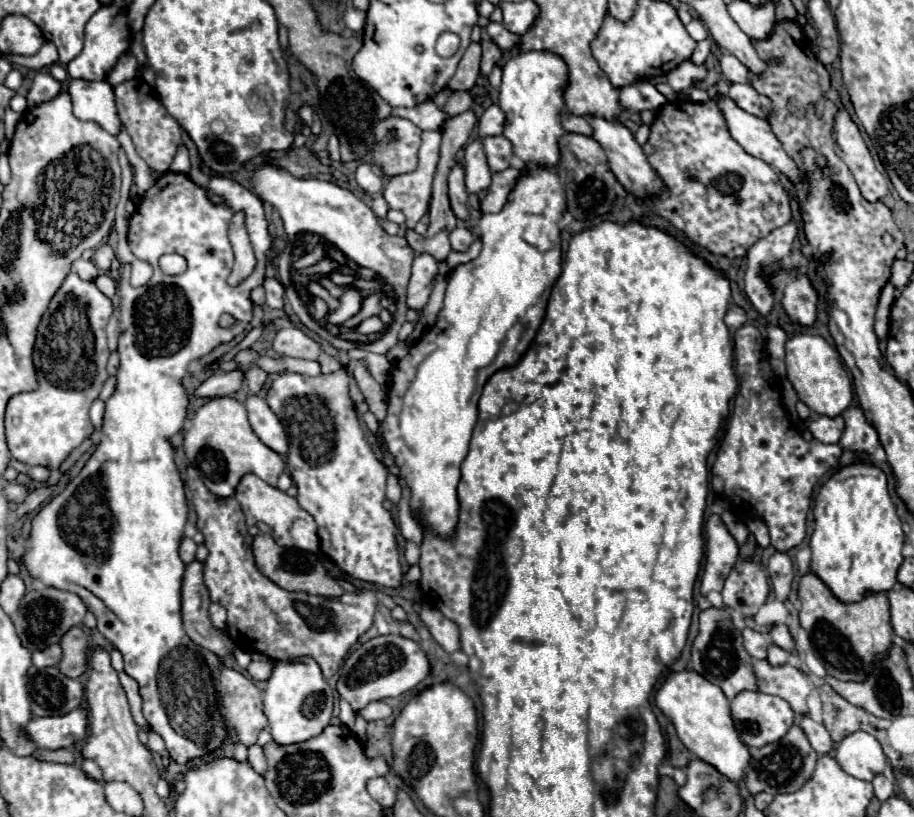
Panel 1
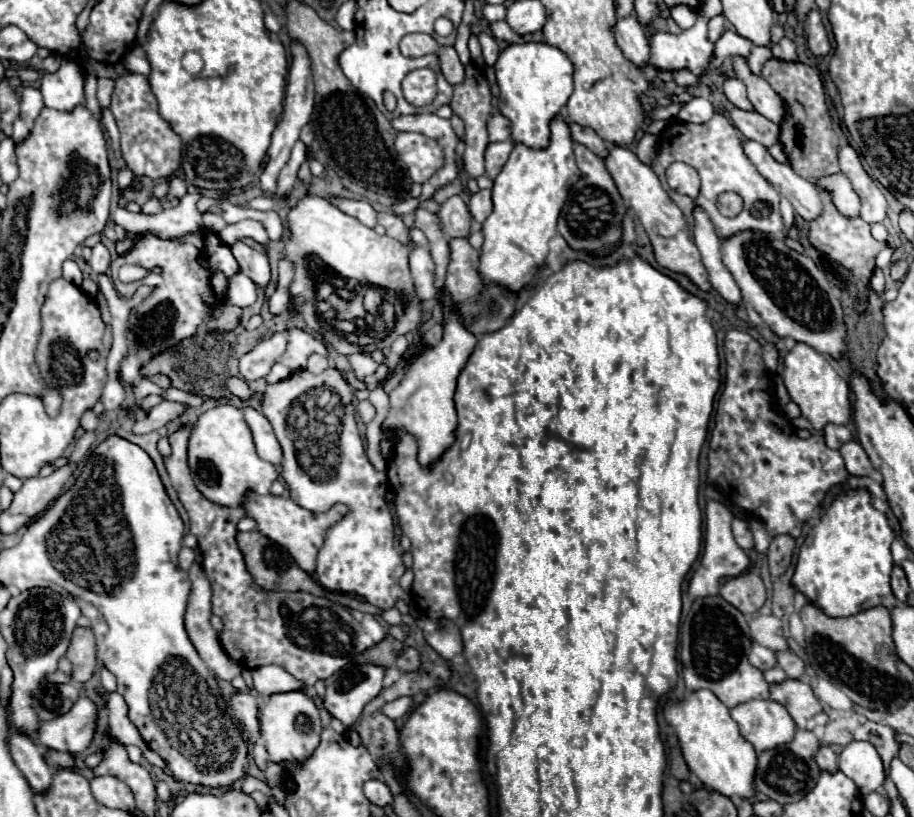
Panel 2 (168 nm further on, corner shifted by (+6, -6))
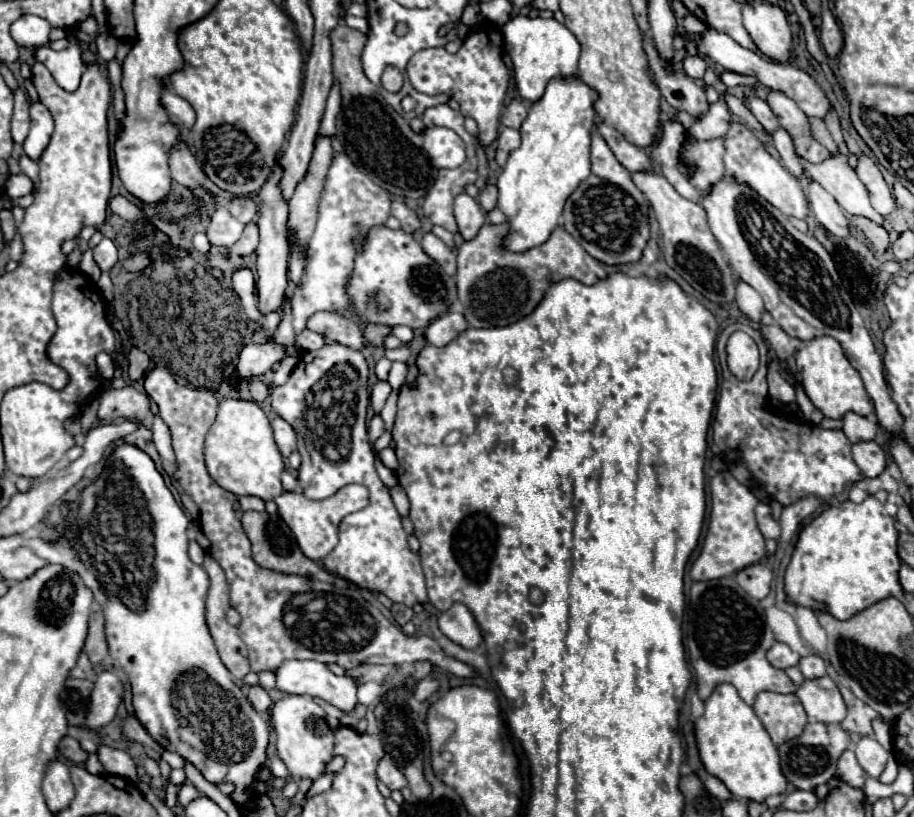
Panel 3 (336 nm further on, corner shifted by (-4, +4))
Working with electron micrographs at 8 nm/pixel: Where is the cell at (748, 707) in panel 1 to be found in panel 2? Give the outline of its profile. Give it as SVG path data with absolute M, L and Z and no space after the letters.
M752 699L734 707L730 713L756 751L774 749L794 739L796 725L788 709L778 701Z

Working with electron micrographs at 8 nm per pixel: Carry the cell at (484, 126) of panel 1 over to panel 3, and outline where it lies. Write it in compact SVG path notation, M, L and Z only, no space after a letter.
M514 99L510 101L510 105L506 105L504 113L502 113L502 125L512 127L512 129L520 129L520 125L524 123L524 119L528 117L528 107L522 99Z

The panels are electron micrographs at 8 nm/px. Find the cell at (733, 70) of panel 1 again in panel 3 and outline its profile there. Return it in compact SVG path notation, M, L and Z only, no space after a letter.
M750 95L750 97L748 97L748 107L750 107L750 111L756 115L756 119L764 125L764 129L766 129L768 133L772 133L772 131L778 127L778 119L776 119L776 115L772 113L772 109L768 107L766 101L762 101L762 99L756 97L756 95Z

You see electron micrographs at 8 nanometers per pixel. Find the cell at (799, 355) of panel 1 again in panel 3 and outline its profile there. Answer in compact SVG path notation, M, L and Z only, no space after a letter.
M822 335L812 341L806 341L804 347L796 353L796 367L800 369L806 395L824 413L824 417L842 419L844 413L848 413L848 411L854 411L856 415L862 415L862 417L872 415L874 407L864 389L862 377L848 363L848 359L844 357L844 351L842 351L840 343L836 343L836 339Z

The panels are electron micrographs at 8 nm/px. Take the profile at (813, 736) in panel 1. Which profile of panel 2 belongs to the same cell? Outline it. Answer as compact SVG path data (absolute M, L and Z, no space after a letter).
M820 747L820 751L816 753L816 763L820 765L822 771L828 771L828 773L838 771L838 757L830 747Z

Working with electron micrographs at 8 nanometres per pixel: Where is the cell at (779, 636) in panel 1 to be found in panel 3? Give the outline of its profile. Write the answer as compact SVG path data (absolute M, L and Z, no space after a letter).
M820 655L802 657L798 667L800 667L800 671L804 673L806 679L816 679L816 677L822 677L826 673L826 665L824 665L824 659Z

